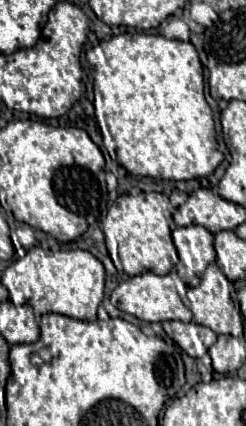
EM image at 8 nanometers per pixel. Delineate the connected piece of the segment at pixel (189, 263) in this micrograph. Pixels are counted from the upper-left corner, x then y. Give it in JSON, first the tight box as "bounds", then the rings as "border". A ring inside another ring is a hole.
{"bounds":[172,226,216,286],"border":[[[186,226],[176,228],[172,238],[179,256],[175,267],[178,275],[187,286],[198,286],[206,266],[216,260],[216,250],[212,244],[214,236],[202,226]]]}

